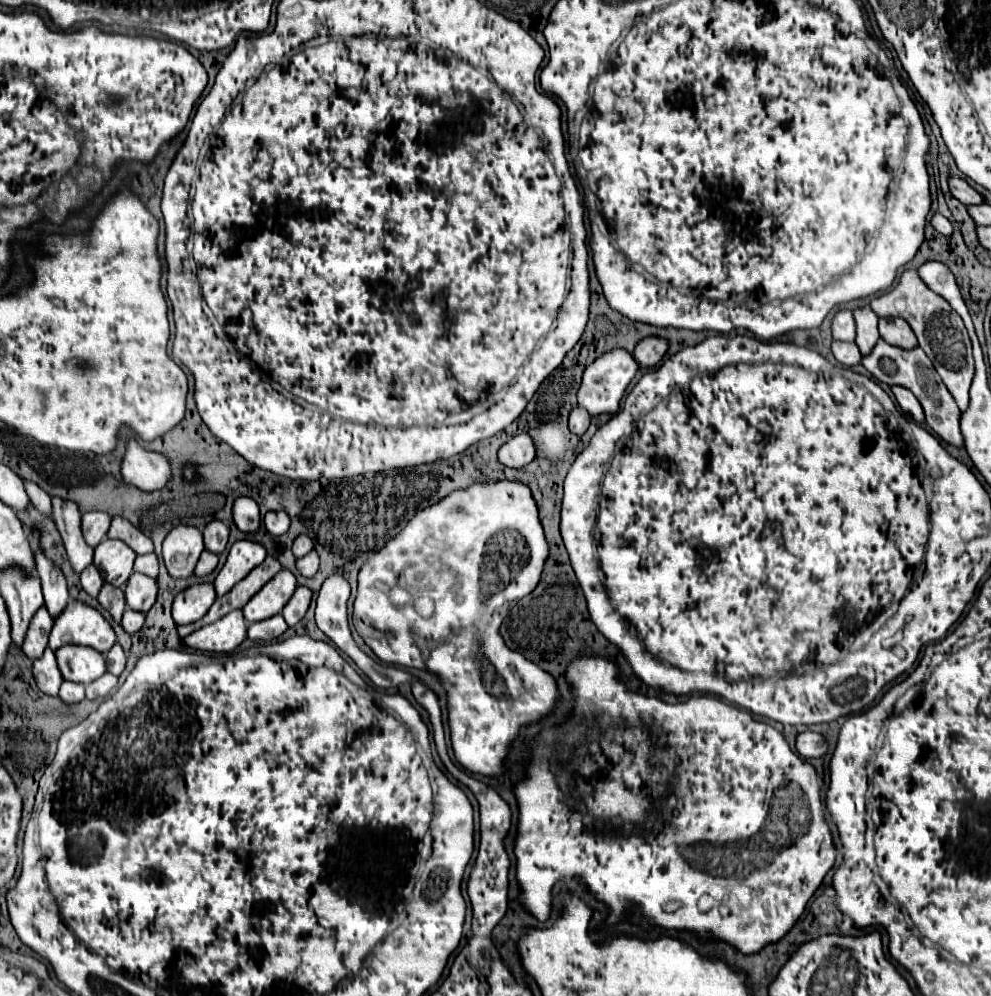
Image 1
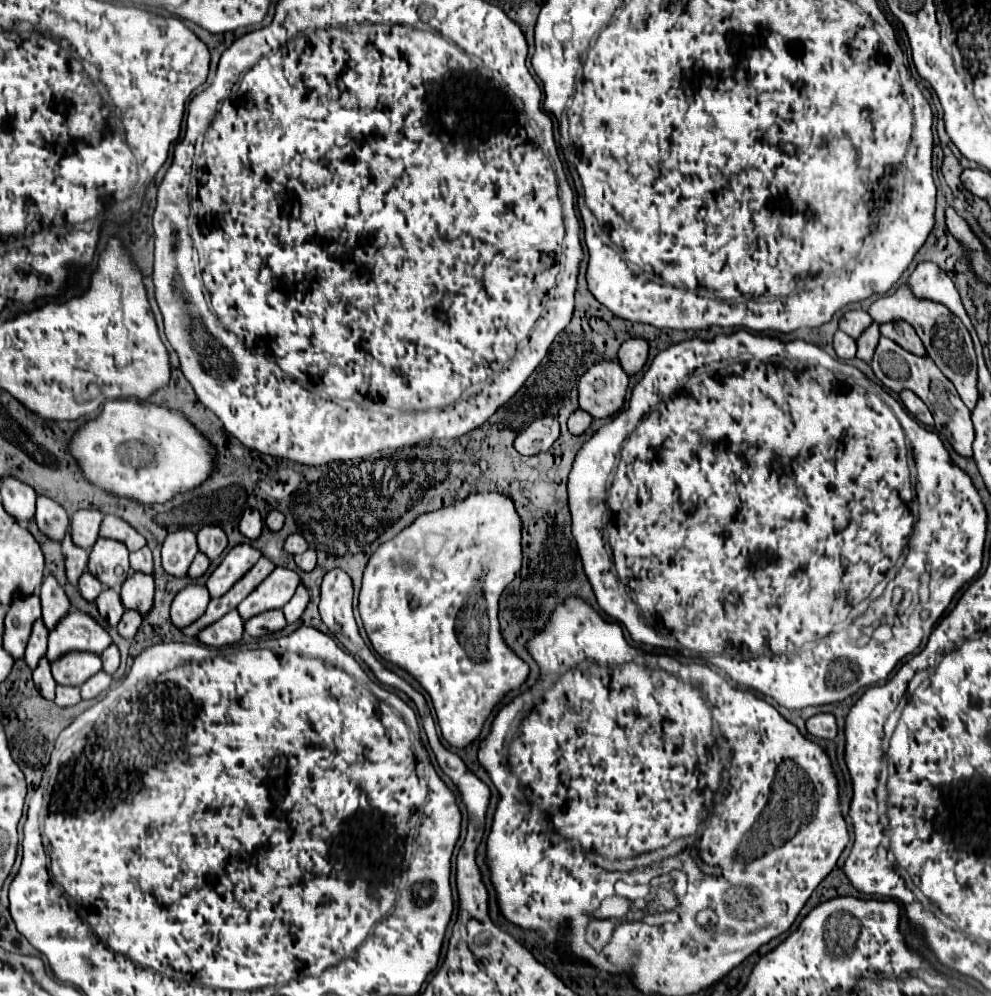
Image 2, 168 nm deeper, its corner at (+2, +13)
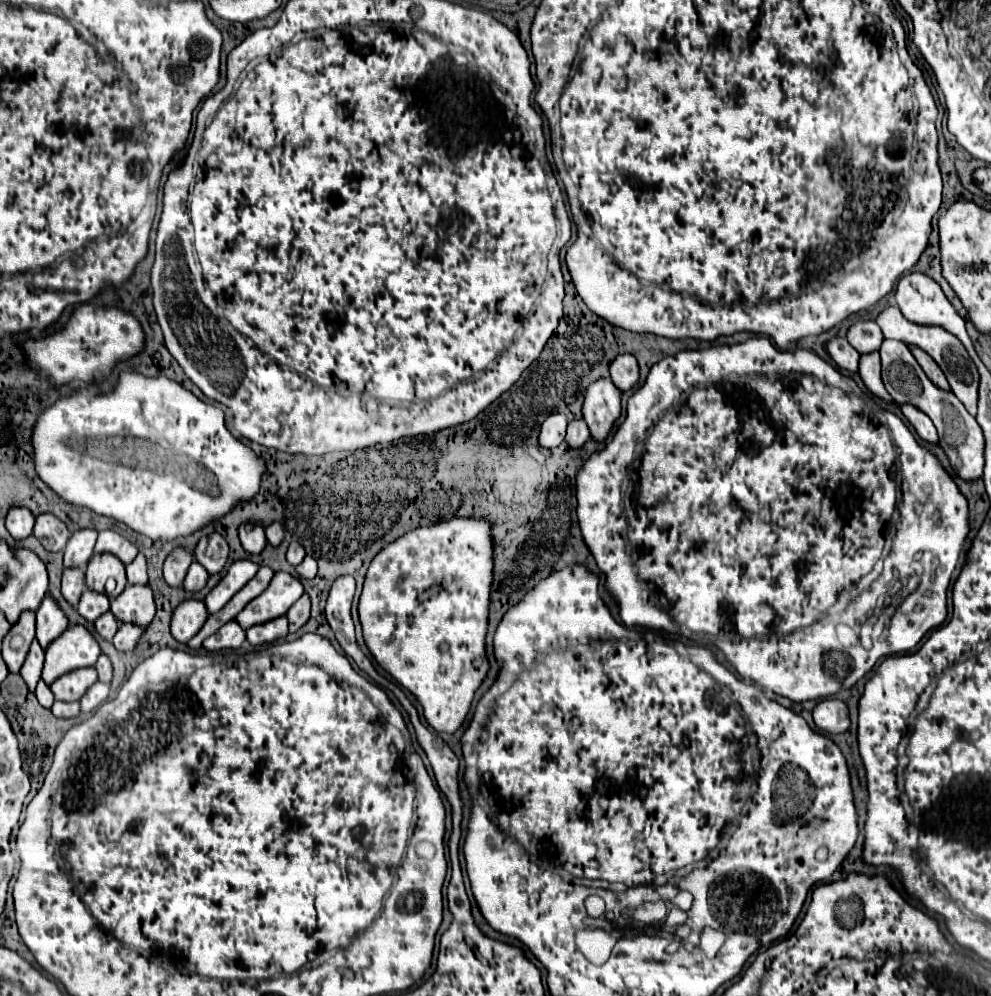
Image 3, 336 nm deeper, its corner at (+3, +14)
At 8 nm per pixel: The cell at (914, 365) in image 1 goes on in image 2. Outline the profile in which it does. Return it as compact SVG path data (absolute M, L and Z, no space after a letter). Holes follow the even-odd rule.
M881 336L879 344L875 348L873 360L871 360L871 368L875 372L875 376L893 392L901 392L905 388L913 390L931 410L933 418L935 418L935 430L941 432L949 444L965 458L971 458L971 442L973 442L973 424L971 424L971 412L967 410L967 406L961 402L955 386L949 382L949 378L943 376L943 372L935 366L935 362L929 356L917 356L907 352L905 348L901 348L899 344L895 344L893 340Z

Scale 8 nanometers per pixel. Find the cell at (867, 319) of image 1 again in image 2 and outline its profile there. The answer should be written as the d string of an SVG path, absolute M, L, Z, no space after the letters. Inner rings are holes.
M873 322L869 328L863 330L863 334L857 338L857 358L865 360L865 362L871 362L871 356L873 356L873 350L877 346L877 340L879 340L879 324Z

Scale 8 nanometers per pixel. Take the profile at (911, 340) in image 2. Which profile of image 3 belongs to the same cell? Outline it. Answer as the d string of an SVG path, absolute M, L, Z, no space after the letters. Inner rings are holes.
M912 349L912 353L914 353L916 361L920 363L920 367L924 369L924 373L928 375L928 379L930 379L936 387L940 387L940 389L944 389L944 391L950 391L950 385L948 385L948 381L946 381L946 377L944 377L942 369L940 369L922 349Z

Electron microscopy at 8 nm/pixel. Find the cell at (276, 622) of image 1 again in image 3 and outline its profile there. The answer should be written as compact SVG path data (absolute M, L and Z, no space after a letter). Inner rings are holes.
M278 617L276 621L268 621L264 625L256 625L254 629L246 631L250 645L258 647L258 645L270 645L278 639L284 639L288 635L288 619L286 617Z

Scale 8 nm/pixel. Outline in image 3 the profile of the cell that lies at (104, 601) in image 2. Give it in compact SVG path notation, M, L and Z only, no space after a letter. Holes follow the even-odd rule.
M108 611L108 613L104 613L104 617L100 617L96 623L94 623L94 627L96 627L96 631L98 631L98 635L102 637L102 639L106 639L106 641L112 641L112 637L116 635L116 631L118 631L118 621L112 617L112 613Z

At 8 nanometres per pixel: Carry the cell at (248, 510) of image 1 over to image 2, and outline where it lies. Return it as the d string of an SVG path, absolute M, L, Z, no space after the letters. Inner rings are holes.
M245 510L243 512L241 522L239 522L241 534L245 534L249 540L255 540L261 534L261 526L263 526L263 522L261 522L261 516L257 510Z

